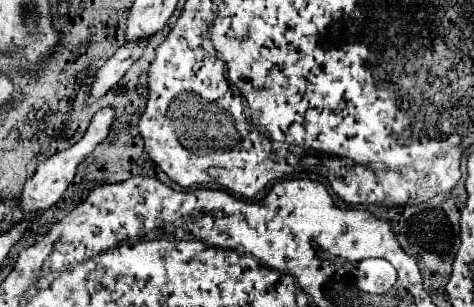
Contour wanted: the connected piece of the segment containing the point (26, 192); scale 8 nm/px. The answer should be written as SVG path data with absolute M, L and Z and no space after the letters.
M106 107L106 109L98 111L98 113L94 115L94 119L92 119L92 123L90 123L90 127L88 127L88 131L86 131L86 135L84 135L74 147L68 147L68 149L64 149L64 151L52 155L50 159L46 159L42 165L38 165L36 173L26 181L26 185L24 185L24 189L22 189L22 195L20 195L20 209L22 209L24 213L34 213L34 211L42 211L42 209L48 209L48 207L52 207L54 203L58 203L60 197L62 197L62 193L66 191L66 187L72 183L72 179L74 179L74 175L76 175L76 167L78 167L78 165L82 163L82 159L108 135L108 129L110 129L112 121L114 121L114 109Z

